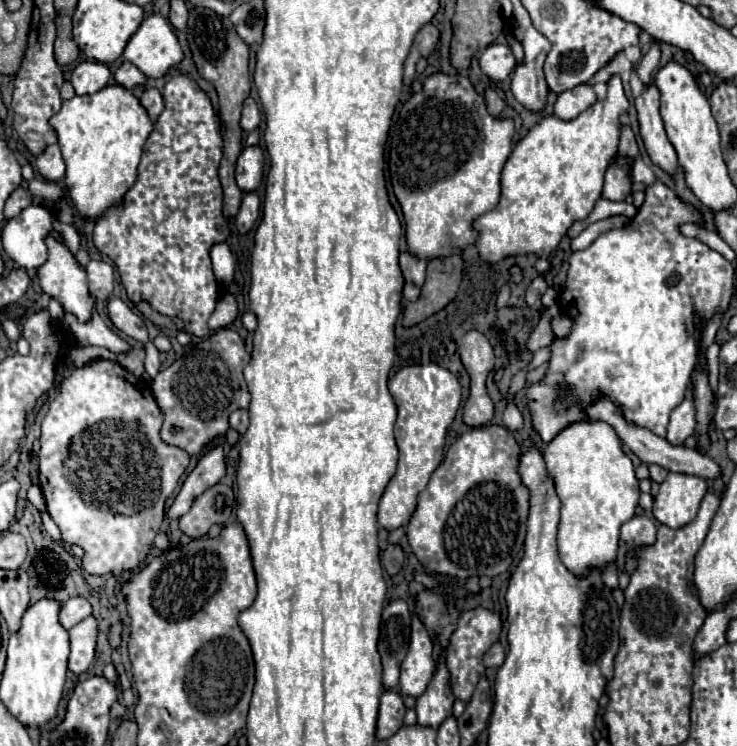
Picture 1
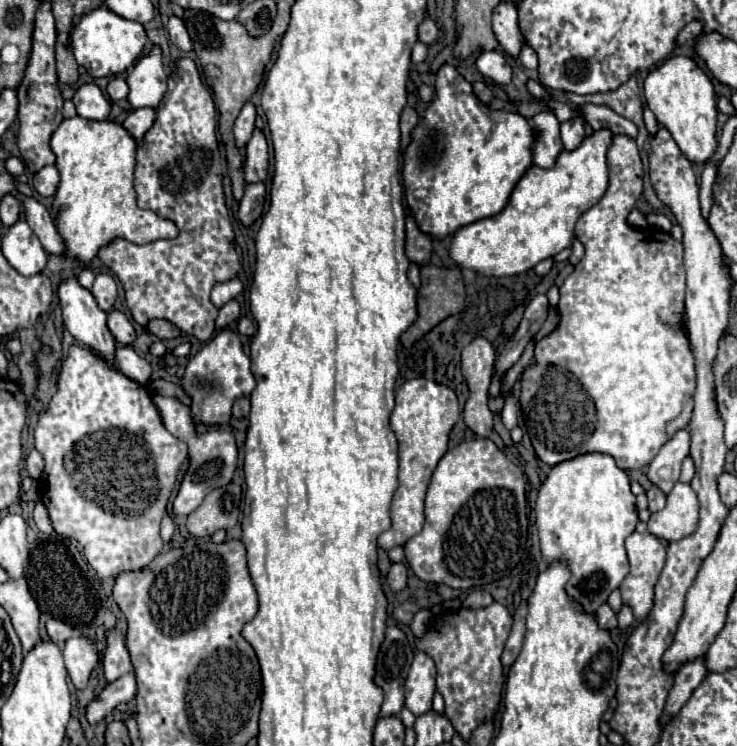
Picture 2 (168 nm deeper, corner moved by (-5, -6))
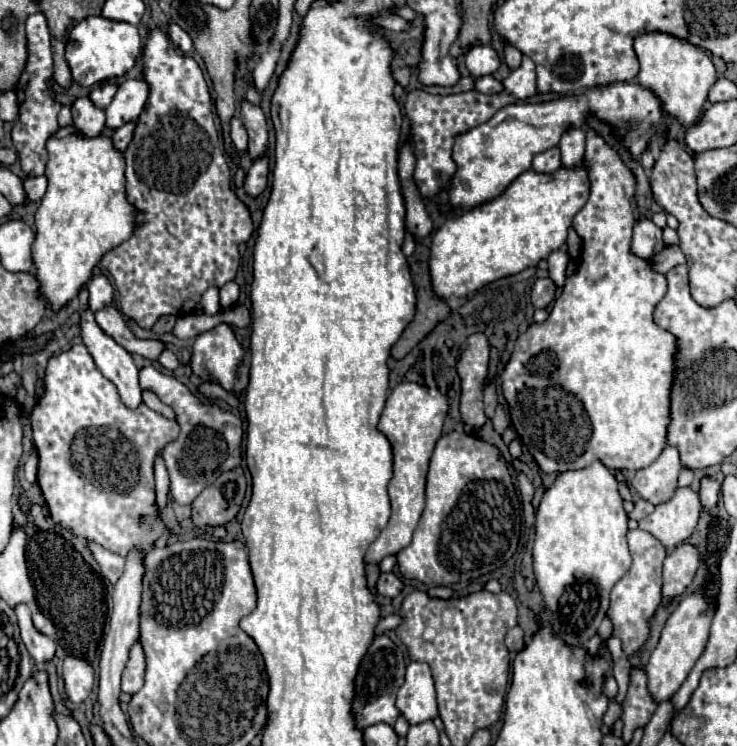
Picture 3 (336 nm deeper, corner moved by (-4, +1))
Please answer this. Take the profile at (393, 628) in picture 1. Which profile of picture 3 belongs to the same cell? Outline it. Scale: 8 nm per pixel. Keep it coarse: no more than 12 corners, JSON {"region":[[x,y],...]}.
{"region":[[385,633],[361,661],[353,713],[361,729],[393,725],[405,649]]}

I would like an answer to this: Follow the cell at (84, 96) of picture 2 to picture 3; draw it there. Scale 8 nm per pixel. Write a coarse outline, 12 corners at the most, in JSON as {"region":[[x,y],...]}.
{"region":[[89,97],[73,105],[73,125],[87,137],[105,129],[105,109]]}

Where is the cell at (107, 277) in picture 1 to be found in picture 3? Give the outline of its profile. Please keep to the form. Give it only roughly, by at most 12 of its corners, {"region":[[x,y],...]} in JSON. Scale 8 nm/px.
{"region":[[105,275],[87,283],[89,309],[99,311],[113,301],[113,287]]}

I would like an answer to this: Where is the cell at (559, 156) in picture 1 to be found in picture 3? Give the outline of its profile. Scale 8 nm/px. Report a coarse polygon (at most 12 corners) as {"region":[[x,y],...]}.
{"region":[[589,169],[519,175],[431,243],[449,299],[567,241]]}

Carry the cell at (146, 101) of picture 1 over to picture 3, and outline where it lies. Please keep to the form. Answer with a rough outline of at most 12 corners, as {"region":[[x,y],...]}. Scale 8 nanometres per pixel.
{"region":[[135,121],[113,131],[113,145],[125,151],[133,139]]}

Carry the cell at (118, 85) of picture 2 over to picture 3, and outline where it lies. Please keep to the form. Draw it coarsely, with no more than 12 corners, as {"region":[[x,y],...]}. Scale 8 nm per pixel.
{"region":[[113,81],[93,89],[91,101],[107,107],[113,101],[117,85]]}

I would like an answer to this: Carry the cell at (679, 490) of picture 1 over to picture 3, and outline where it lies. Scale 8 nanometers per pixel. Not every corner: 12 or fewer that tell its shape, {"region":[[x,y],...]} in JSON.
{"region":[[677,487],[639,529],[673,549],[691,537],[699,495]]}

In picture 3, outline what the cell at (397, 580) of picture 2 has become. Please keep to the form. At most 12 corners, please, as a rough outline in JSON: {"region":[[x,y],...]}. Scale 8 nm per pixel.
{"region":[[381,573],[377,593],[393,599],[403,583],[395,573]]}

